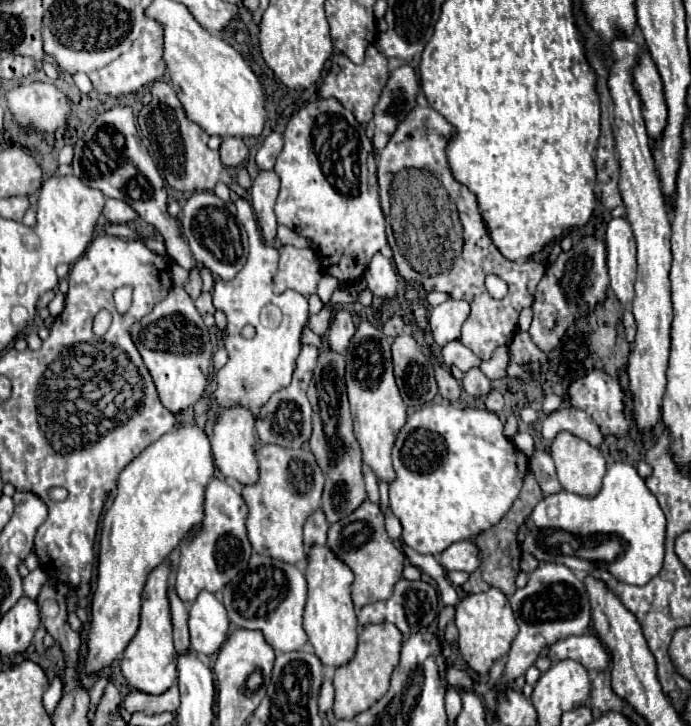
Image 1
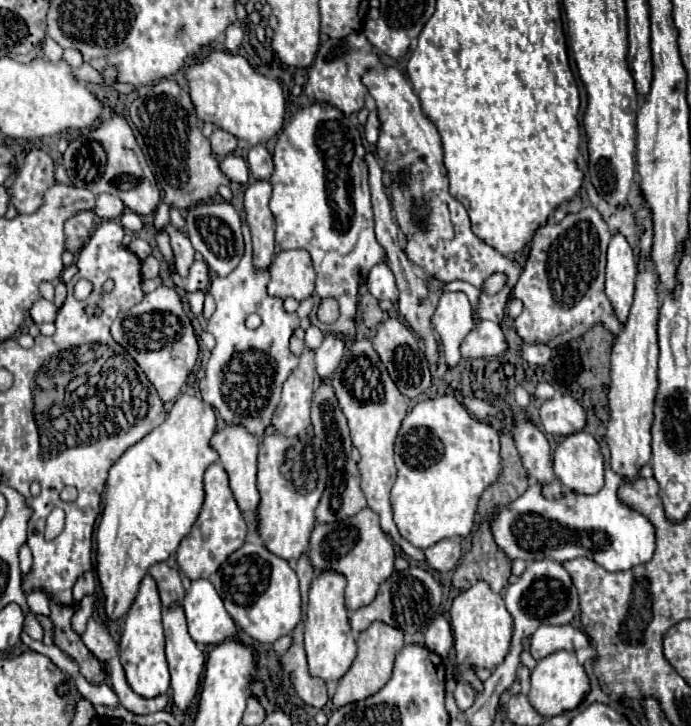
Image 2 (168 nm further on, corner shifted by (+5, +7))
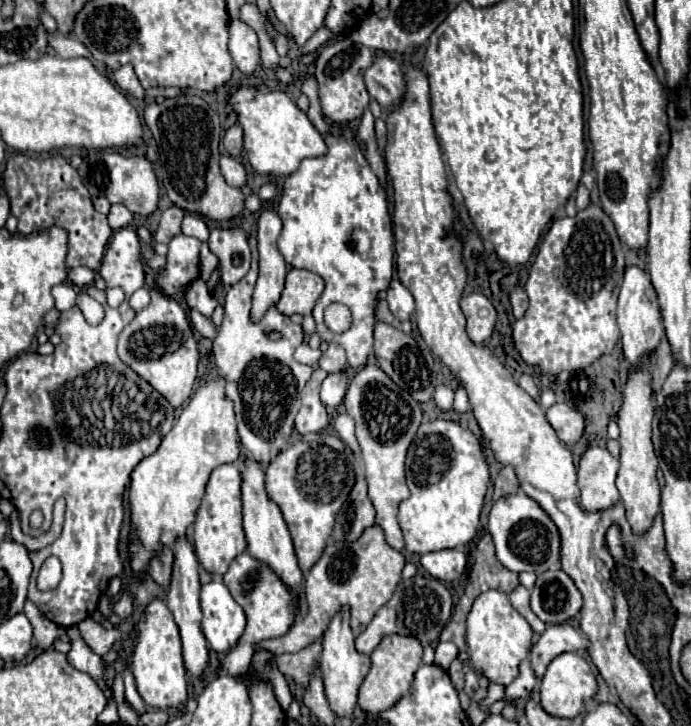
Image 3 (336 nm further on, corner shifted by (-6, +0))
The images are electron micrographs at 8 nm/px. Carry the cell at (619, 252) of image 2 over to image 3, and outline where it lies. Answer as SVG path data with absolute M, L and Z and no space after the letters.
M627 266L623 274L623 284L619 292L619 312L617 312L617 322L621 328L621 344L623 344L623 354L629 364L635 364L643 352L655 350L659 346L659 340L663 336L663 324L661 324L661 314L659 314L659 302L655 288L651 284L651 278L645 270L639 266Z

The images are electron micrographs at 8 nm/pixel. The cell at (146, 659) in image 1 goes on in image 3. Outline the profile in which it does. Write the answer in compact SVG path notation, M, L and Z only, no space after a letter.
M153 600L139 620L139 638L131 654L131 672L145 704L165 710L181 706L187 700L187 674L181 658L179 628L163 600Z

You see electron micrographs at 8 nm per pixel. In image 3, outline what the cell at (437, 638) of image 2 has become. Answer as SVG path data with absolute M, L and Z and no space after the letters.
M439 642L437 648L435 648L435 664L437 666L443 666L443 668L449 668L451 660L459 654L457 646L453 642Z

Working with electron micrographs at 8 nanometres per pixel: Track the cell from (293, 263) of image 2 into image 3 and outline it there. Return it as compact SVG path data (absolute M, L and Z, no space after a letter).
M291 268L287 272L283 294L277 302L277 310L287 316L311 314L315 302L323 294L323 288L325 288L325 282L321 276L317 276L309 270Z

